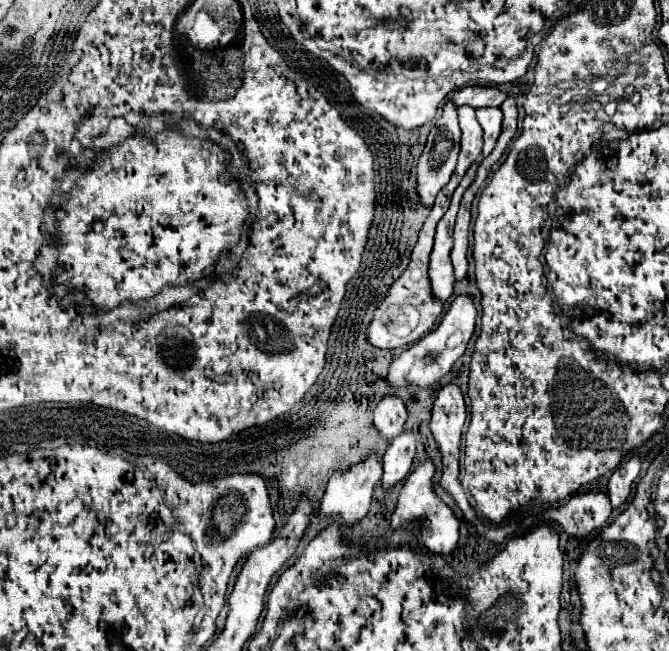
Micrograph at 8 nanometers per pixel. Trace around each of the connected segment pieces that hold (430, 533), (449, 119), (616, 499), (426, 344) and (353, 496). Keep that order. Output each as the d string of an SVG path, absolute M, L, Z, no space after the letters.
M427 459L425 463L421 463L403 483L403 489L401 489L401 495L399 495L399 503L397 503L397 509L391 517L391 527L397 529L401 525L407 525L407 523L415 523L419 519L421 527L425 527L423 531L423 543L429 551L433 553L441 553L441 555L447 555L455 549L457 545L457 539L459 539L459 521L457 517L453 515L453 511L435 495L433 491L433 475L435 475L435 465L431 459Z
M449 99L443 107L443 115L437 119L435 127L431 129L429 137L427 137L427 145L423 149L423 155L419 159L419 197L423 201L423 205L433 205L437 193L449 183L451 173L455 171L457 165L457 155L459 155L459 139L461 139L461 129L459 129L459 121L457 121L457 107L453 105L453 101Z
M637 455L619 463L619 467L609 477L609 485L607 485L613 507L621 507L627 501L627 497L631 493L631 485L637 479L637 475L639 475L639 457Z
M469 293L457 295L449 307L449 311L443 315L441 323L437 325L437 329L433 329L431 333L427 333L425 337L421 337L417 343L413 343L407 351L403 351L393 365L389 367L389 383L395 389L401 389L407 383L417 383L419 387L429 387L433 385L439 377L443 377L445 373L451 371L453 363L465 353L469 339L473 337L475 331L475 319L477 319L477 307L473 303L473 297Z
M377 453L367 455L359 463L351 465L347 471L333 473L333 477L327 483L325 495L321 499L319 515L321 517L331 517L331 519L343 519L345 523L355 523L355 521L363 519L367 515L367 511L369 511L373 489L379 483L381 475L383 475L383 461L381 461L381 457Z

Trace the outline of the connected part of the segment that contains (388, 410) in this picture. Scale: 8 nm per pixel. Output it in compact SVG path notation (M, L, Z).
M397 395L383 397L375 407L375 427L387 441L403 433L405 421L407 421L407 409L403 399Z

